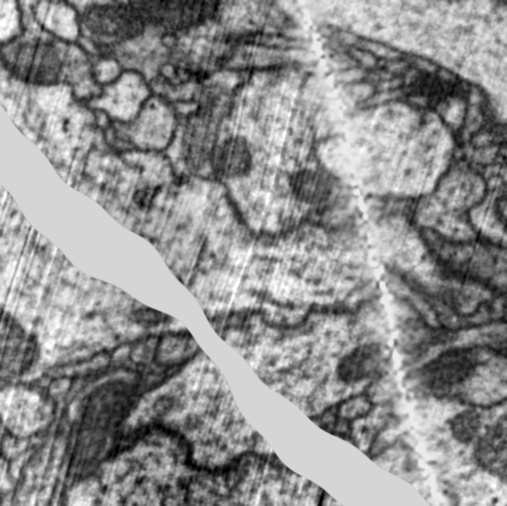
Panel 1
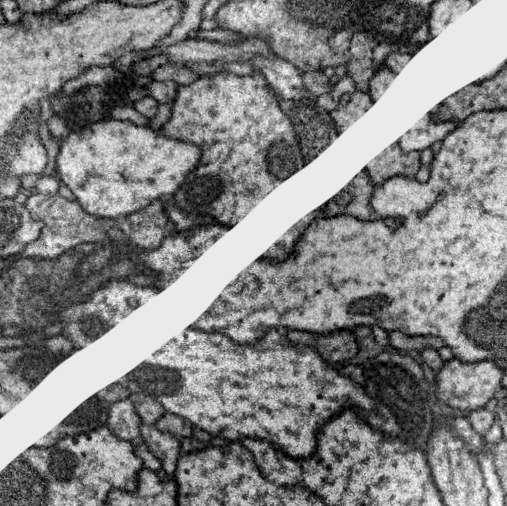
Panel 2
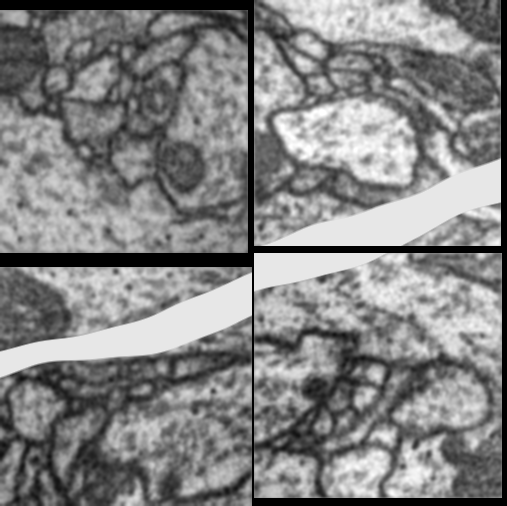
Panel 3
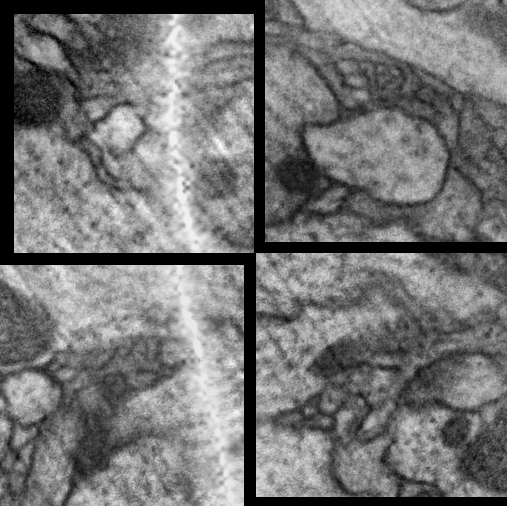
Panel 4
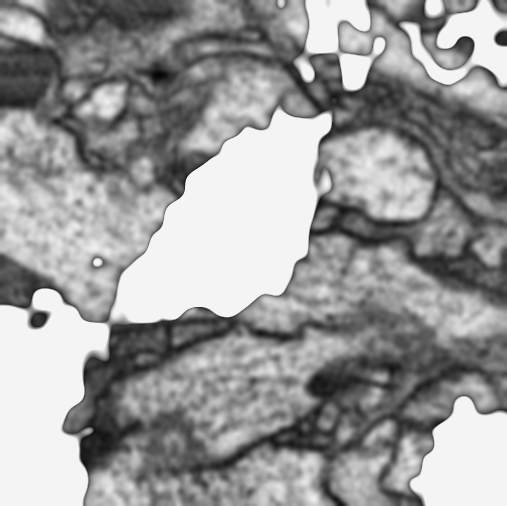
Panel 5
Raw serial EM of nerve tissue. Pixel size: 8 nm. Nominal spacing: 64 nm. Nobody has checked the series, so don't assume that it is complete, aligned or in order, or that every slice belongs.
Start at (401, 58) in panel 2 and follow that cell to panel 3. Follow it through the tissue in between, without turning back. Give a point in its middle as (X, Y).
(57, 80)

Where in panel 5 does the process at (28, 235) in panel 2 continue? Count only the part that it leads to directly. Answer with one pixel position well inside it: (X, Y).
(495, 239)

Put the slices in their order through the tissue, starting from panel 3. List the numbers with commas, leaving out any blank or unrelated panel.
3, 5, 4, 1, 2

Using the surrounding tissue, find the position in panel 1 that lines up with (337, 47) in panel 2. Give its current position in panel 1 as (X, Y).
(175, 52)

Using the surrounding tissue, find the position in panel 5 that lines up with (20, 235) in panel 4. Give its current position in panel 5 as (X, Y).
(5, 213)

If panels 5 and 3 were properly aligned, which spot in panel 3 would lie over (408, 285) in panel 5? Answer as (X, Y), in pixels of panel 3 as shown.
(405, 285)

